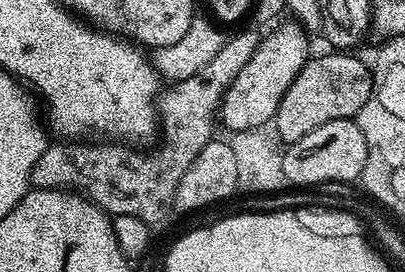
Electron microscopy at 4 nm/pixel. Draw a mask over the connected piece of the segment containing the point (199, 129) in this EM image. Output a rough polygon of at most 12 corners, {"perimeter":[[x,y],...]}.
{"perimeter":[[237,33],[205,75],[156,98],[157,149],[49,143],[35,189],[113,217],[163,220],[214,140],[221,100],[255,55]]}

